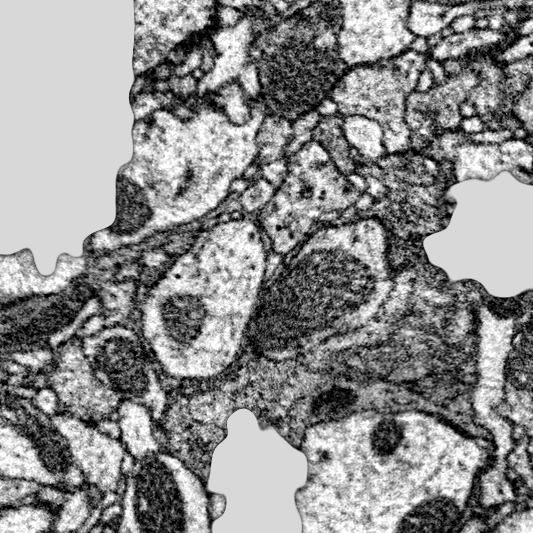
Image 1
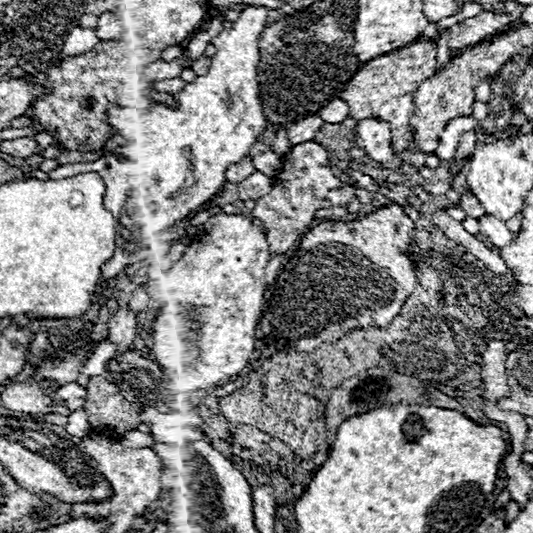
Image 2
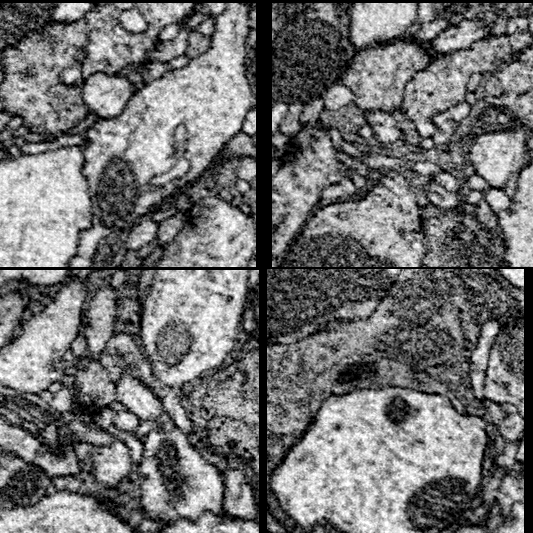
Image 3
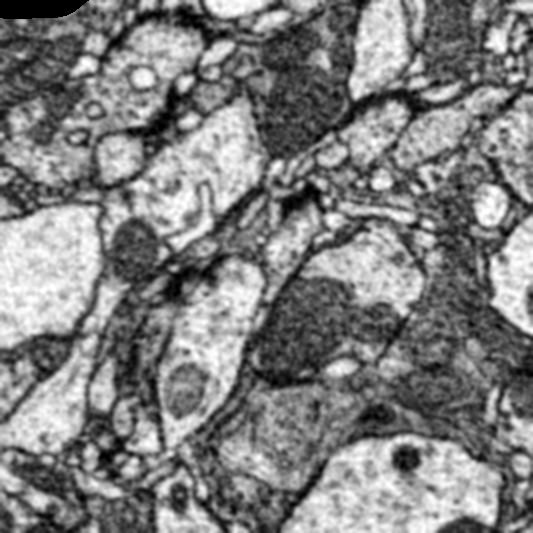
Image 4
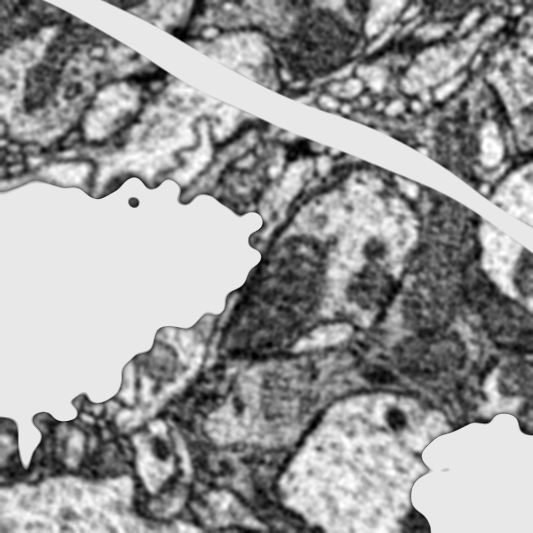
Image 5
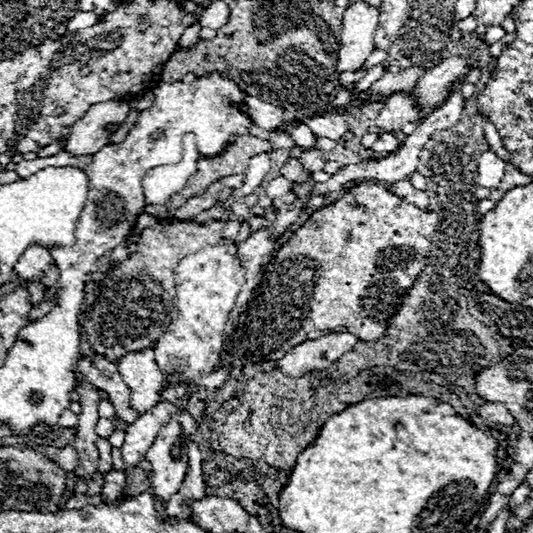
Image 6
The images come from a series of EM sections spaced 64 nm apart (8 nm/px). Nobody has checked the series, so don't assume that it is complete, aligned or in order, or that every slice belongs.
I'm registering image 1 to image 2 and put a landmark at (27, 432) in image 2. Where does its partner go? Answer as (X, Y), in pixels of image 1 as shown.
(3, 406)

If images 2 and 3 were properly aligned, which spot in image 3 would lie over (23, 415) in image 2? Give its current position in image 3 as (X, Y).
(5, 390)

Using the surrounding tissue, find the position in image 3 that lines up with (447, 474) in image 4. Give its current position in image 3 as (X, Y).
(434, 428)

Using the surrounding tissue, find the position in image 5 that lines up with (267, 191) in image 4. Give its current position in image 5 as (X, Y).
(268, 129)

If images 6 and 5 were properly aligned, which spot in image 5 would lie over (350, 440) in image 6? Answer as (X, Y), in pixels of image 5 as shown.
(352, 425)

